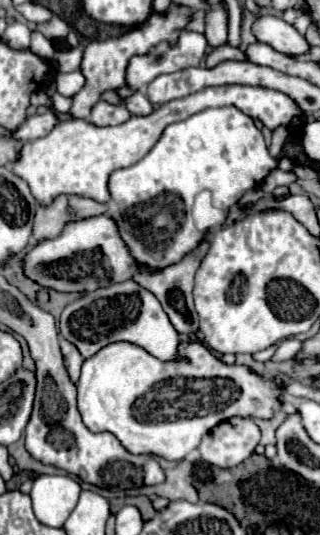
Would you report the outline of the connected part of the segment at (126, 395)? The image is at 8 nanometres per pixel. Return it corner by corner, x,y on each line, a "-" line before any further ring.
129,341
109,343
83,361
81,375
89,377
89,387
77,387
77,407
89,431
109,431
129,453
157,455
169,461
185,459
189,451
199,447
203,435
231,417
273,419
275,409
281,407
281,395
287,383
281,377
283,385
277,385
273,375
259,375
247,365
227,365
199,341
181,341
177,357
171,361
161,361

